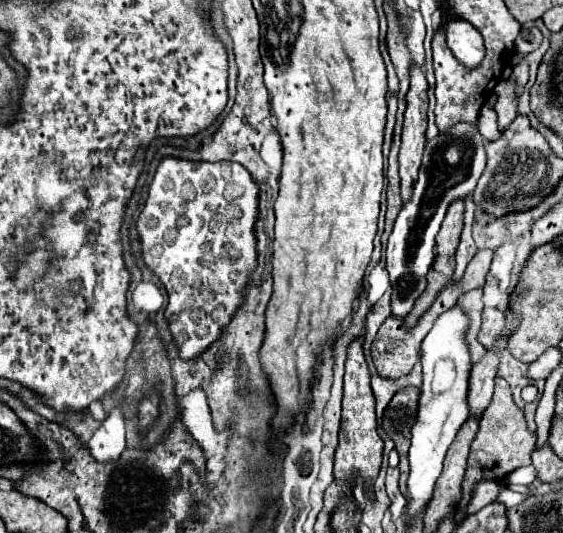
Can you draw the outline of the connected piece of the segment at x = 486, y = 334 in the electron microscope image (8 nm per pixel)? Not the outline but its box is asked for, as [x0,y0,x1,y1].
[479,309,505,349]

